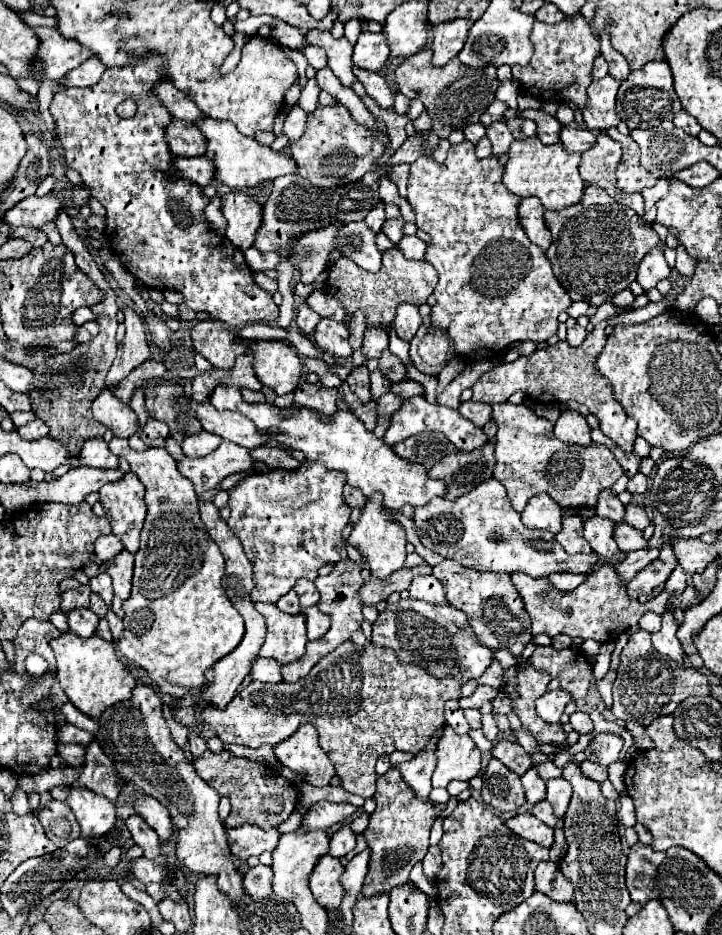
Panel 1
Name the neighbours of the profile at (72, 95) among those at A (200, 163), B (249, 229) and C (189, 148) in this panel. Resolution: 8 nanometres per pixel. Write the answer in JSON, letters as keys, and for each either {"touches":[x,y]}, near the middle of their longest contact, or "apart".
{"A":{"touches":[184,177]},"B":{"touches":[233,243]},"C":{"touches":[167,140]}}

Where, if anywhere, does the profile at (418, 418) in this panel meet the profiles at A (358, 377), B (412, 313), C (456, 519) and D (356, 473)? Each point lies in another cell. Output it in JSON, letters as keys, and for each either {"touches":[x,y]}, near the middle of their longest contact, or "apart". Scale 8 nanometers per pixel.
{"A":"apart","B":"apart","C":"apart","D":{"touches":[386,443]}}

